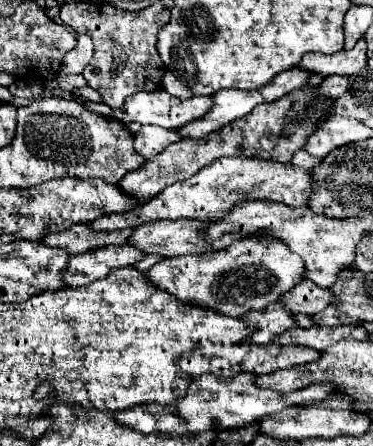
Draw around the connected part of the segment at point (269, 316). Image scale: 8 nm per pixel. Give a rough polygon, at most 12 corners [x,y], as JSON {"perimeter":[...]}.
{"perimeter":[[283,304],[241,316],[259,324],[253,344],[273,344],[283,332],[297,328],[295,314]]}

